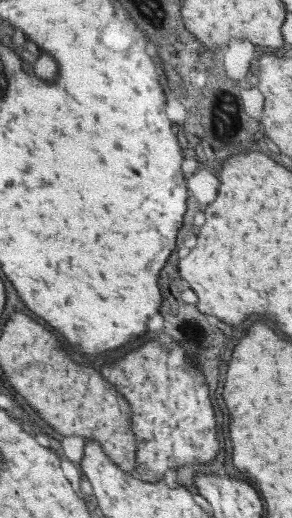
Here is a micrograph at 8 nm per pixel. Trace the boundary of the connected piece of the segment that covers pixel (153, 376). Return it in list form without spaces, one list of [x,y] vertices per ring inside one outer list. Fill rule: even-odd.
[[[148,341],[116,363],[102,367],[102,375],[132,407],[132,429],[137,441],[135,469],[139,479],[160,482],[168,469],[182,467],[184,470],[184,465],[210,463],[216,459],[220,443],[208,385],[204,375],[188,363],[178,343],[162,347],[158,341]]]

